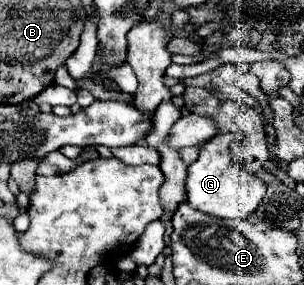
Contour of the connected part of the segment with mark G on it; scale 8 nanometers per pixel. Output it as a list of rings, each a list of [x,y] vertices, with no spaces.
[[[218,133],[200,147],[200,155],[188,167],[188,179],[186,179],[188,205],[192,205],[192,209],[220,219],[246,219],[260,205],[266,193],[266,185],[258,177],[234,165],[230,153],[230,145],[234,139],[236,137],[232,137],[230,133]]]

